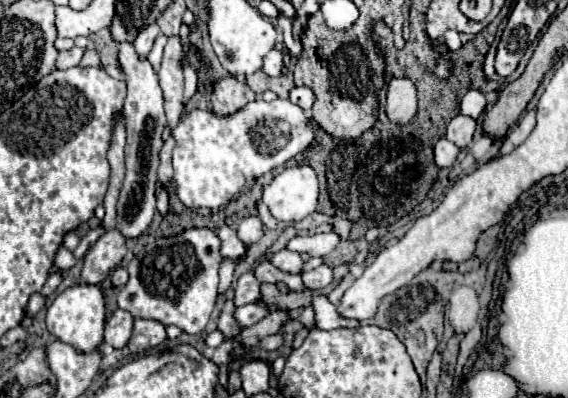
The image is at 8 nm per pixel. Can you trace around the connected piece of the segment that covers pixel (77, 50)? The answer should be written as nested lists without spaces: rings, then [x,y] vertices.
[[[72,47],[70,51],[62,51],[56,59],[56,69],[70,69],[70,67],[78,65],[82,55],[84,55],[84,48],[80,47]]]

